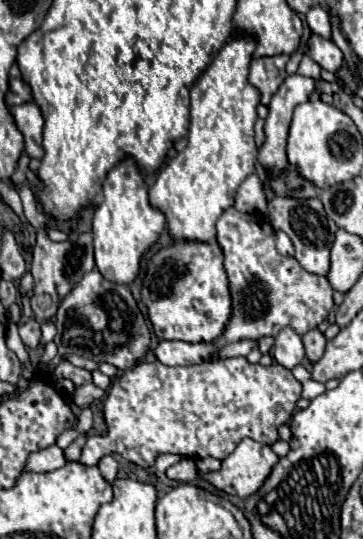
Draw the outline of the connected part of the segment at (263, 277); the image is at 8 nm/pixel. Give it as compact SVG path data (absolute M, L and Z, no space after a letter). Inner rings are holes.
M226 208L216 222L218 244L224 250L224 268L232 292L232 318L220 340L212 344L188 344L178 340L164 340L156 346L154 356L166 366L188 366L208 360L210 352L228 342L242 338L258 340L262 336L276 336L284 326L292 326L300 336L316 328L334 306L332 286L326 276L306 272L296 258L282 256L276 250L274 228L264 218L254 218L236 208Z

